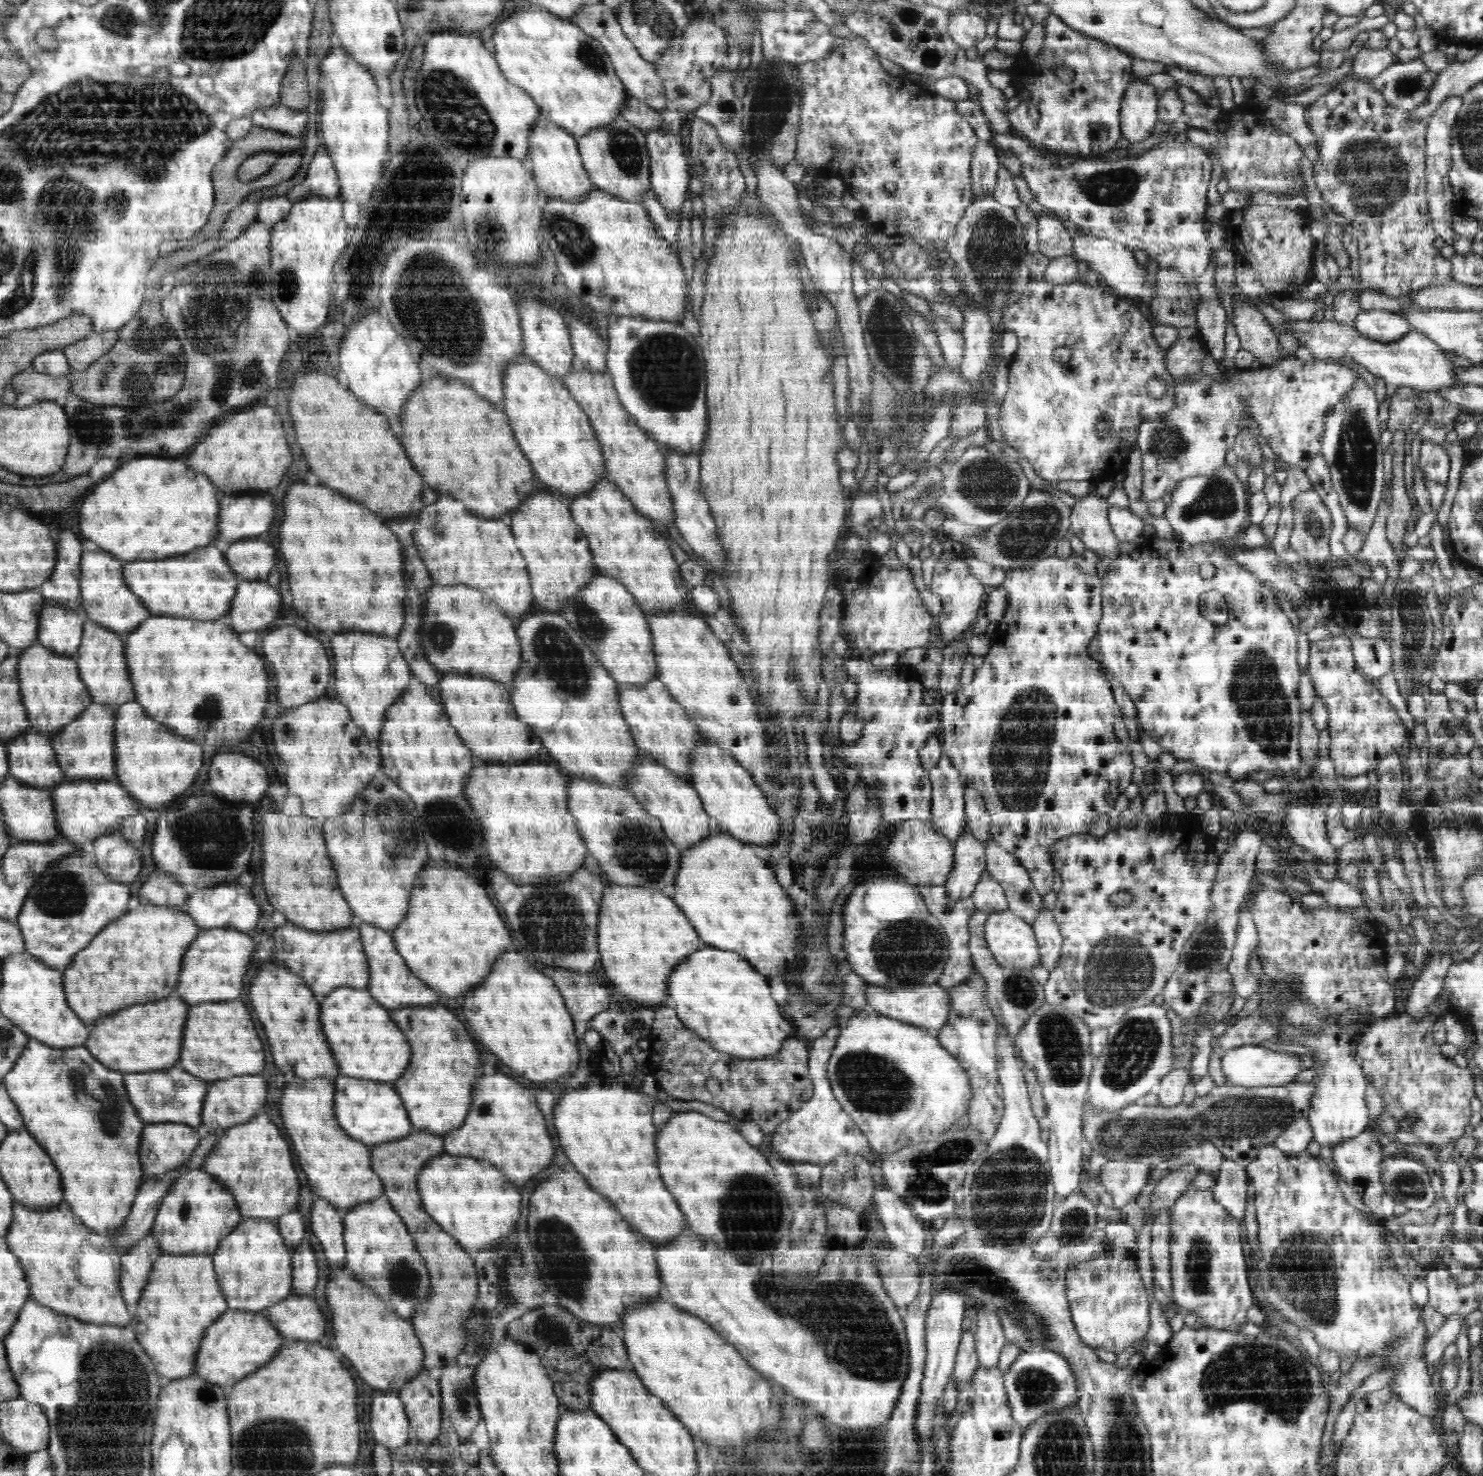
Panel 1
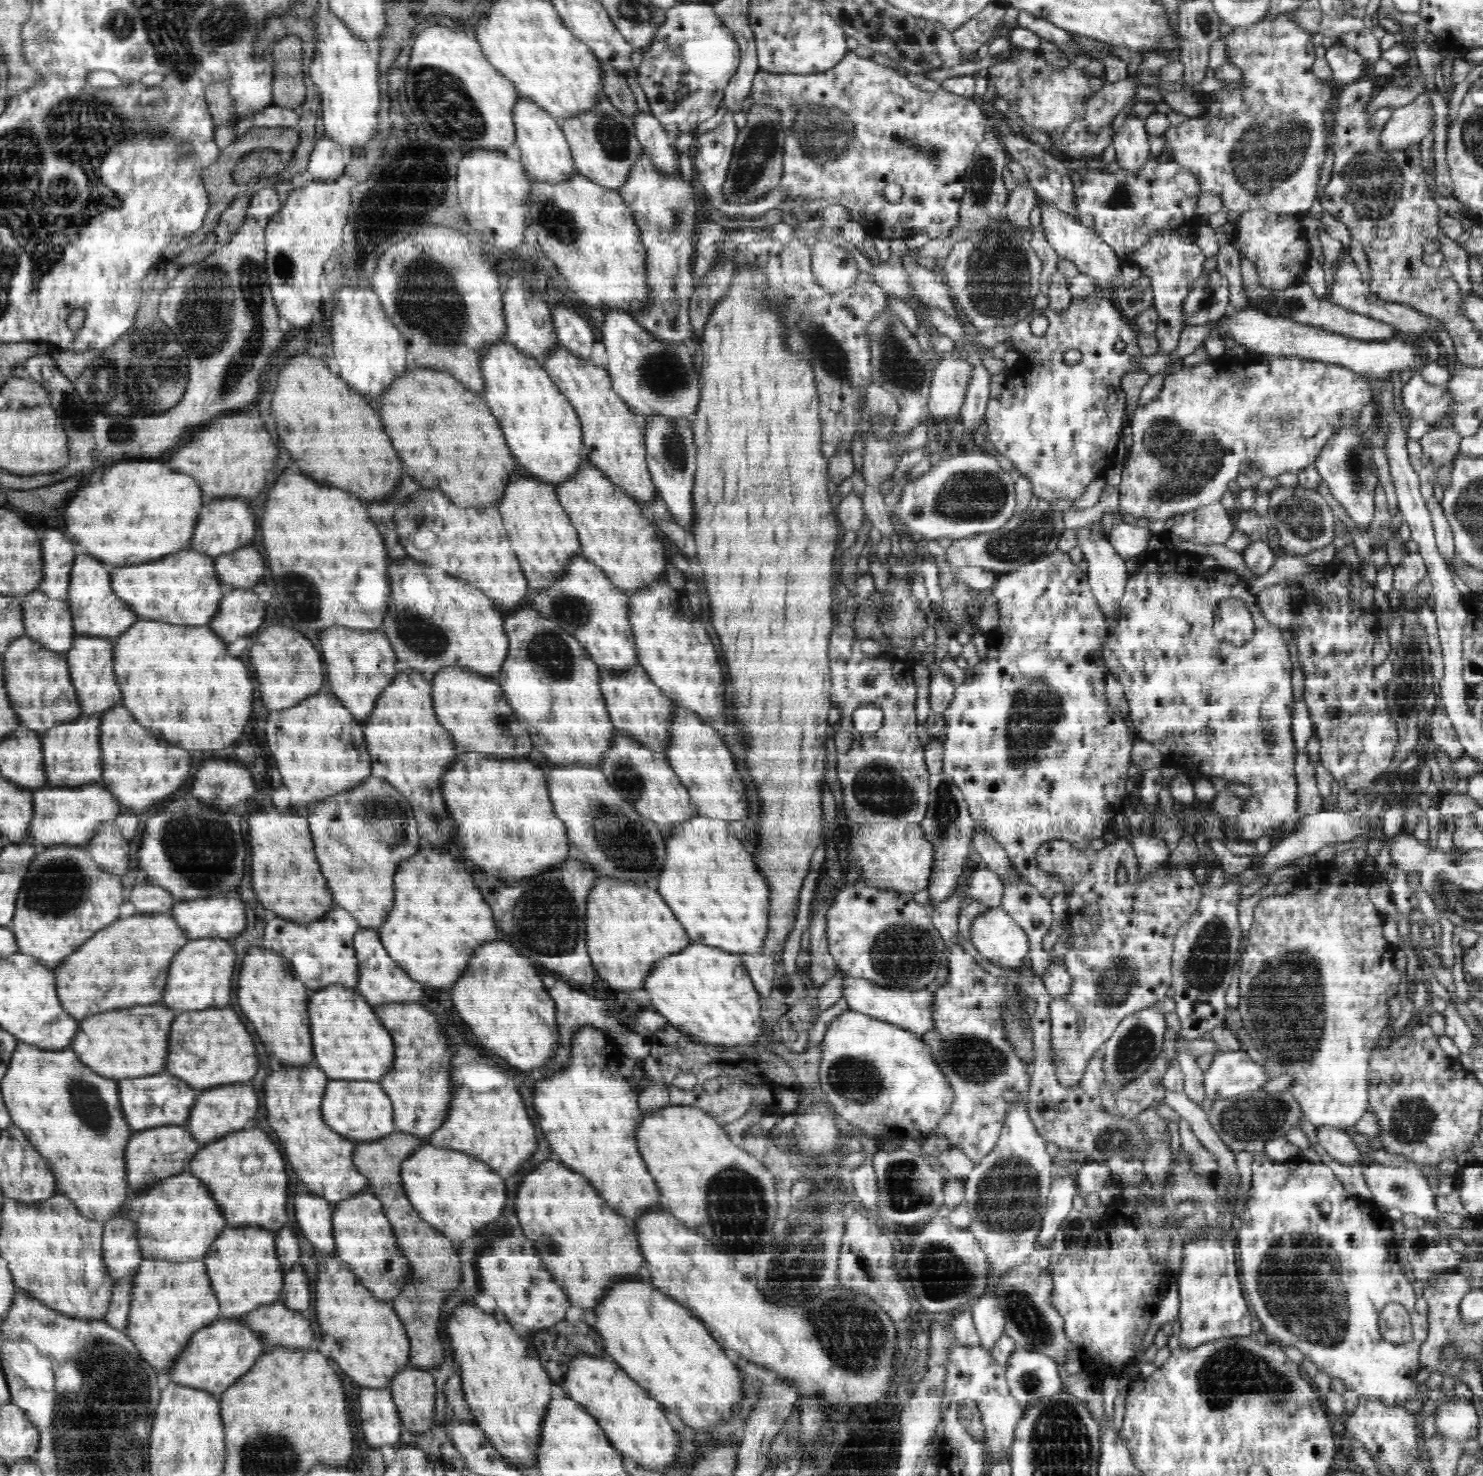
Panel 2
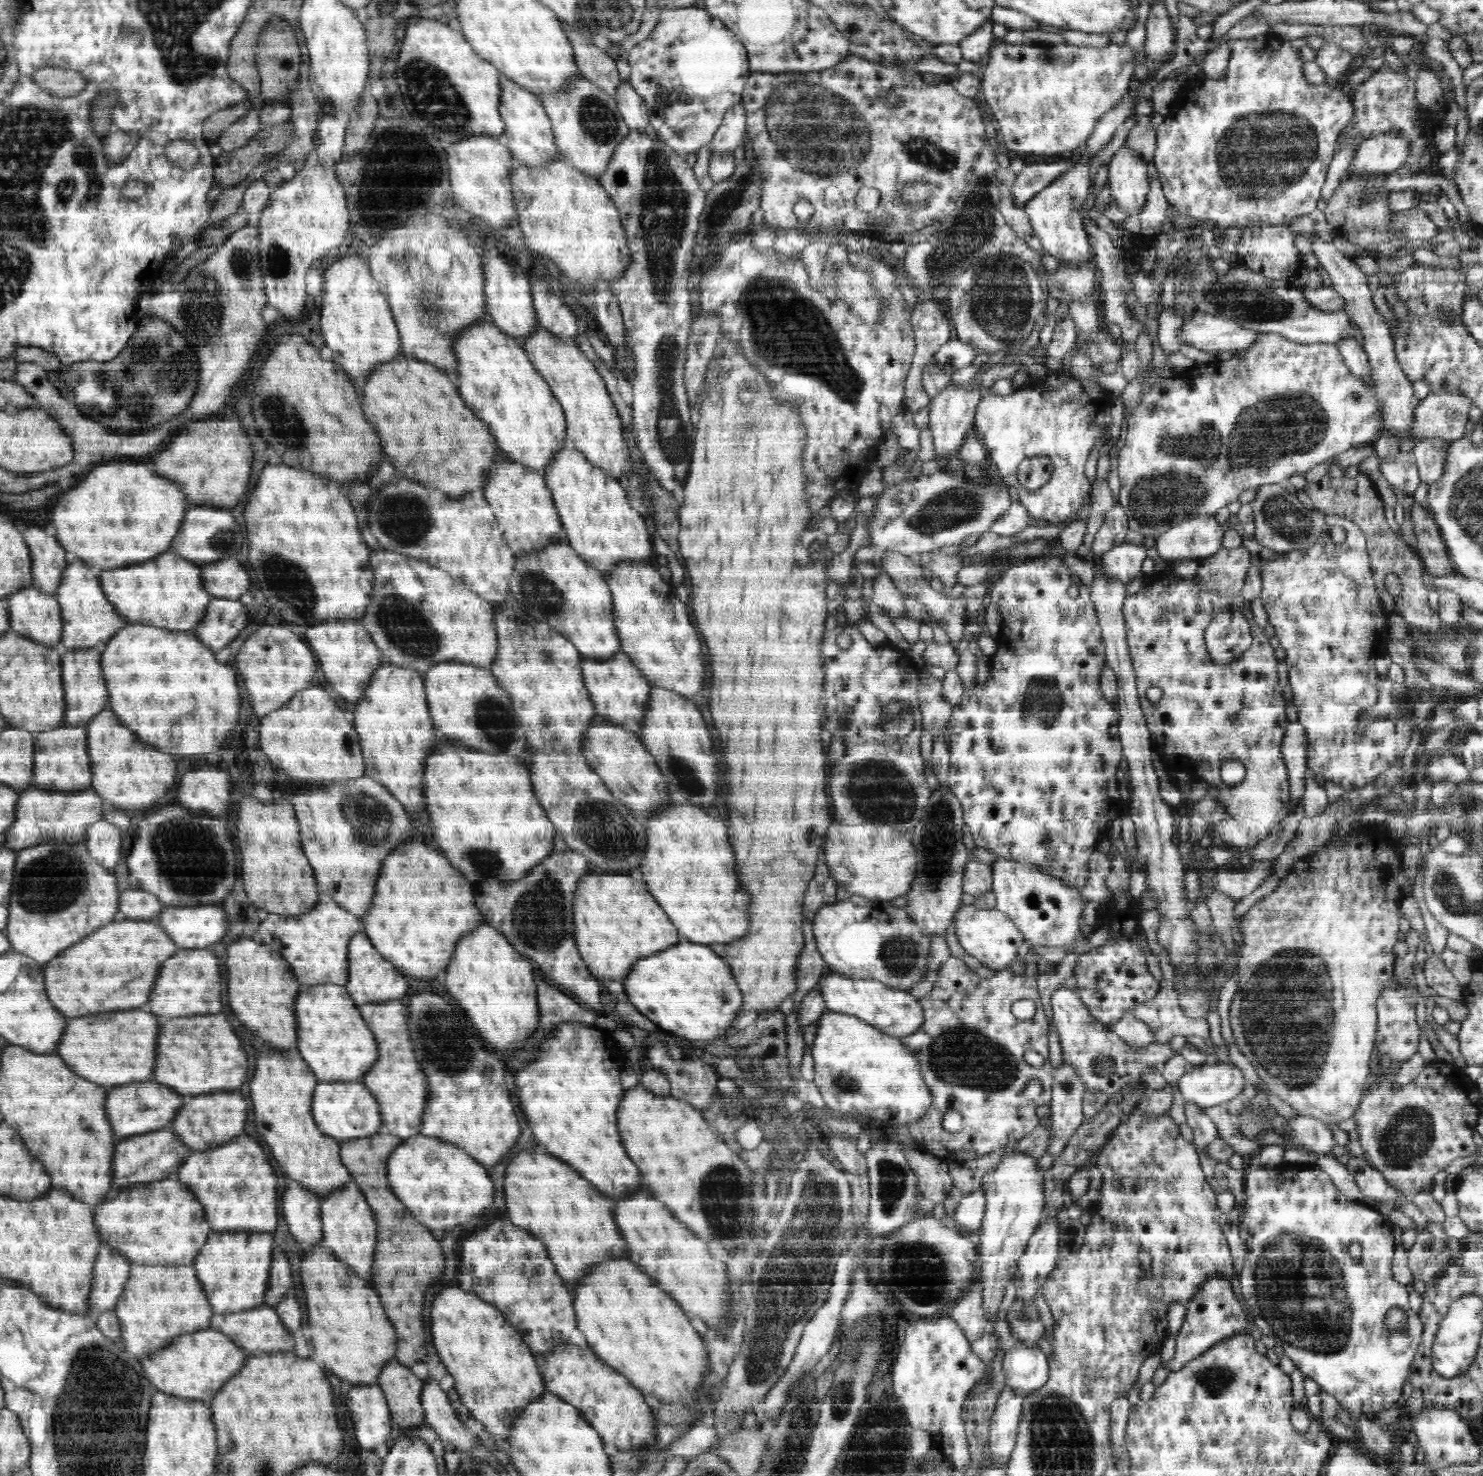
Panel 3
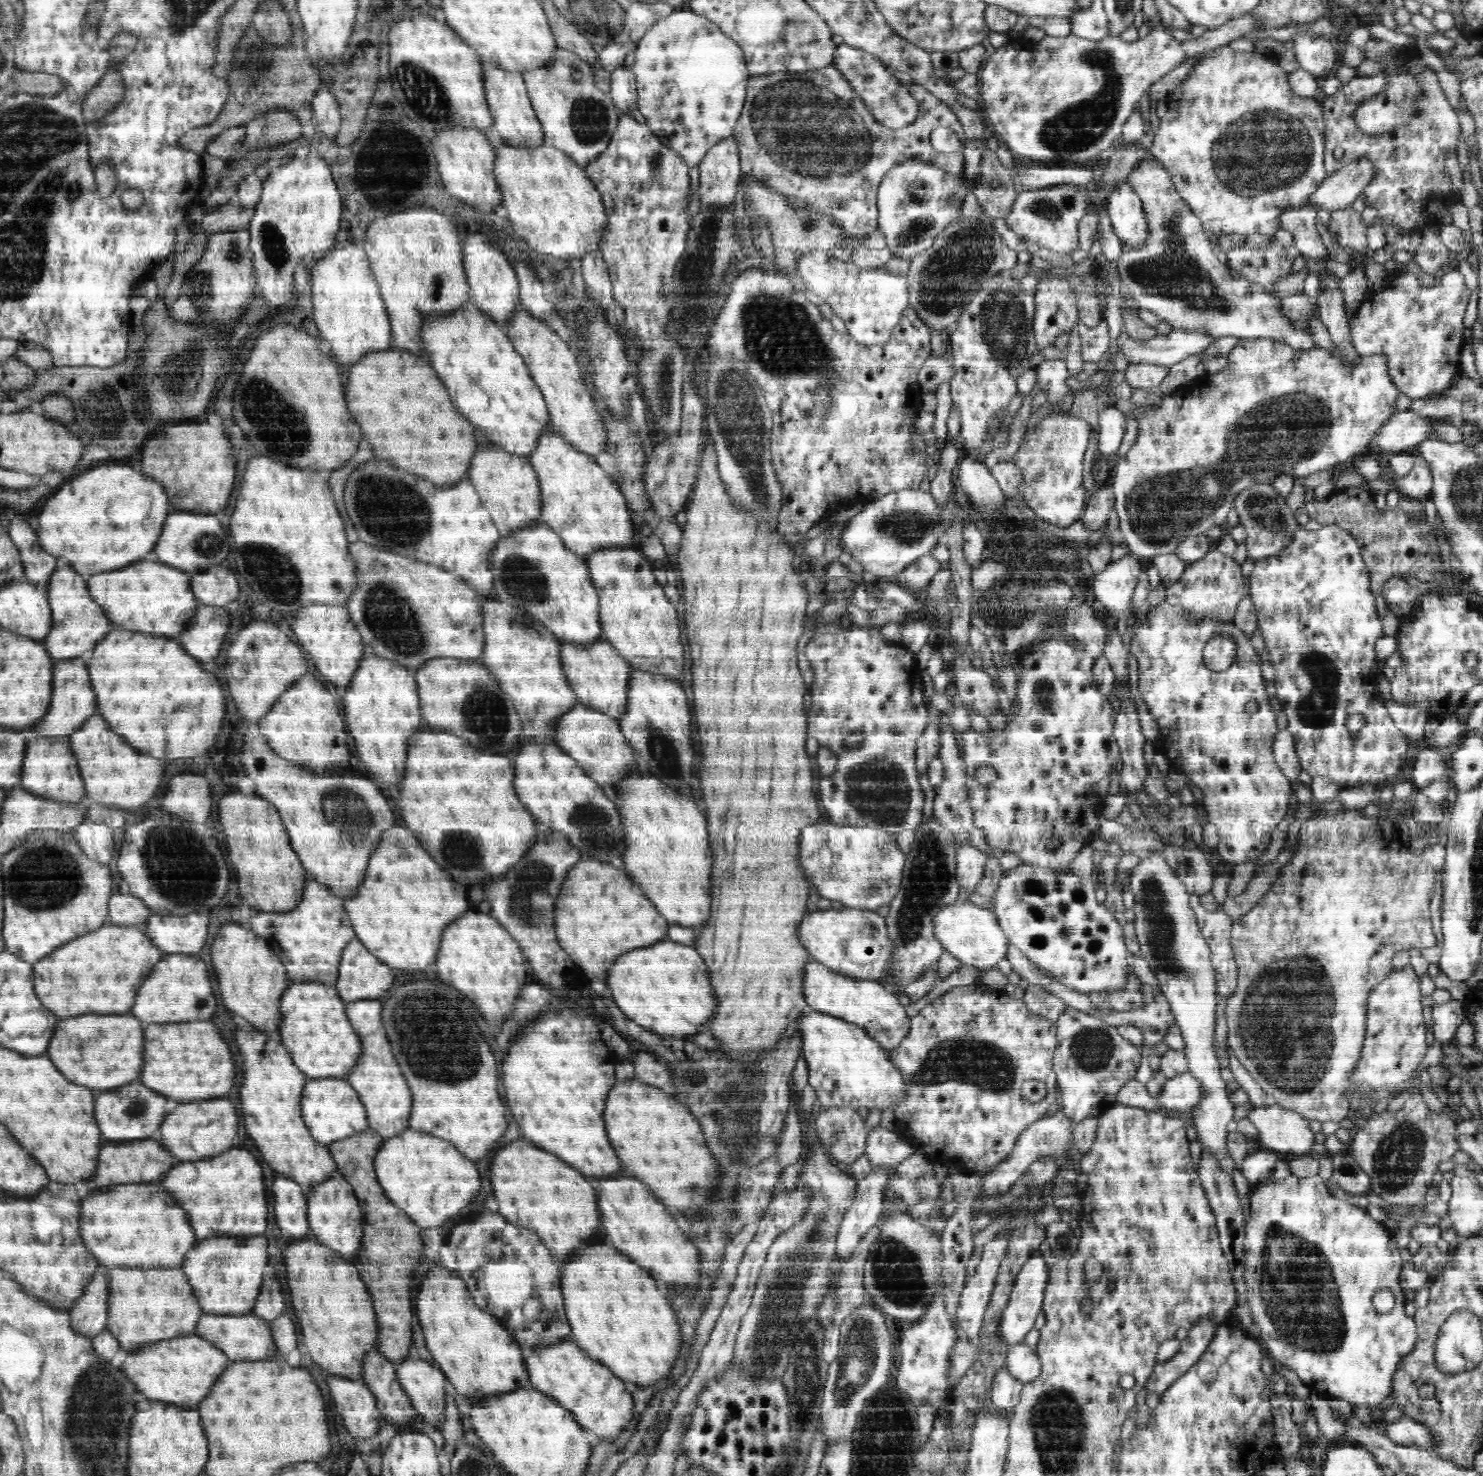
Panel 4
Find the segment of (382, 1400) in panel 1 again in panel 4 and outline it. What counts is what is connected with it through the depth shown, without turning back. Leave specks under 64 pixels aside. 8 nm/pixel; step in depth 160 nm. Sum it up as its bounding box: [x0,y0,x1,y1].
[327,1376,385,1440]

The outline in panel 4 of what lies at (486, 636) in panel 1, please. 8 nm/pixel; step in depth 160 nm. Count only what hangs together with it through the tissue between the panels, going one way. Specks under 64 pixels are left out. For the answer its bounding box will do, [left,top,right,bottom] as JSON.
[345,540,485,670]

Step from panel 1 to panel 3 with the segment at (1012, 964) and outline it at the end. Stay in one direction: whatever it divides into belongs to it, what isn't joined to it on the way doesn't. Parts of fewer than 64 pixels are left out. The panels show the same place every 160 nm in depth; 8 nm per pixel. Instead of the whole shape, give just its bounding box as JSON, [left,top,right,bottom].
[953,904,1024,972]

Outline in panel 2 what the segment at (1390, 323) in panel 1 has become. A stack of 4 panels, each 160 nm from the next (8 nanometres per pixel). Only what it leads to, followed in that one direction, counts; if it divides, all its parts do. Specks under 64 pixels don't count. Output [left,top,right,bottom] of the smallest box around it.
[1244,282,1396,340]

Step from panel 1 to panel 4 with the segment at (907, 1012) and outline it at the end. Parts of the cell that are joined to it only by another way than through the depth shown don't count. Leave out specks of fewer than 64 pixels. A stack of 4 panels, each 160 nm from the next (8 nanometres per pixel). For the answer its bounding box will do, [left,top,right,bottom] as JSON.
[804,960,910,1050]

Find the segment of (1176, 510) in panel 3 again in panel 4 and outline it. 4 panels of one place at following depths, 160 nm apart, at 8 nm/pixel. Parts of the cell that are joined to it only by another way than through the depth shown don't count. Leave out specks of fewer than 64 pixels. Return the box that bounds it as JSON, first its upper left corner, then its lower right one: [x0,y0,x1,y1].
[1111,207,1402,562]

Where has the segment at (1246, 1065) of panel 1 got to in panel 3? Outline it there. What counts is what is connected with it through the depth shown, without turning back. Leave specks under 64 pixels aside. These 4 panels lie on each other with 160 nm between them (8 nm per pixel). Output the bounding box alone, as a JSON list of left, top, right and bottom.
[1175,1060,1246,1109]

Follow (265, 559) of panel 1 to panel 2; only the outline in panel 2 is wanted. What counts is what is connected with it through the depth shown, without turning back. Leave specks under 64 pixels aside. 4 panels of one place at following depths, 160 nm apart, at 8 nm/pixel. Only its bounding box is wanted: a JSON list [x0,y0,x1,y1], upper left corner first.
[216,548,266,590]

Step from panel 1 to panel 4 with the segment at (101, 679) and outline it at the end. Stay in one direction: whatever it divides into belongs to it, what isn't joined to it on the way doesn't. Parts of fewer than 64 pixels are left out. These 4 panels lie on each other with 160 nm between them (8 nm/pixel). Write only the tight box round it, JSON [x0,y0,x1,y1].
[26,657,97,737]

